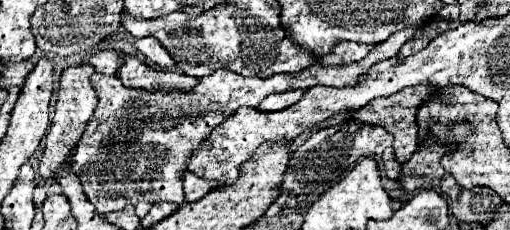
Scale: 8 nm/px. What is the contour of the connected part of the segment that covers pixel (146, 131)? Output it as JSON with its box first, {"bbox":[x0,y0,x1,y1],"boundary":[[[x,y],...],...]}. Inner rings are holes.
{"bbox":[73,18,435,214],"boundary":[[[433,18],[415,26],[407,26],[395,34],[391,34],[385,42],[379,42],[373,46],[373,50],[359,62],[353,64],[339,64],[339,66],[323,66],[323,64],[313,64],[311,68],[305,68],[297,74],[275,74],[271,78],[243,78],[231,70],[215,70],[213,74],[205,76],[199,80],[199,84],[189,90],[189,92],[165,92],[165,90],[157,90],[157,92],[147,92],[143,88],[127,88],[121,84],[121,80],[117,76],[105,76],[105,74],[93,74],[91,76],[91,84],[99,96],[99,104],[91,116],[91,120],[85,126],[83,136],[79,138],[77,146],[75,146],[75,154],[73,154],[73,170],[77,172],[83,190],[87,194],[87,198],[91,200],[91,204],[95,206],[95,210],[99,214],[109,214],[113,210],[121,210],[127,204],[137,204],[139,200],[143,202],[177,202],[183,204],[183,188],[181,188],[181,172],[187,170],[189,158],[191,154],[197,150],[197,146],[211,134],[211,130],[221,124],[225,118],[229,118],[237,108],[241,106],[257,106],[265,96],[275,94],[275,92],[287,92],[287,90],[307,90],[313,86],[353,86],[359,82],[361,76],[365,76],[365,72],[369,72],[369,68],[375,62],[381,62],[385,58],[395,56],[401,46],[423,34],[423,28],[429,26],[431,22],[435,22]]]}

